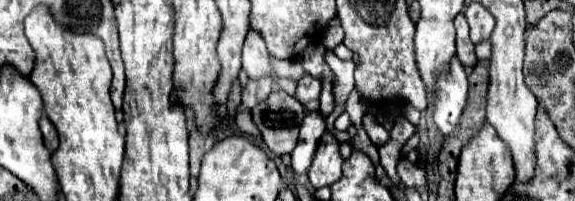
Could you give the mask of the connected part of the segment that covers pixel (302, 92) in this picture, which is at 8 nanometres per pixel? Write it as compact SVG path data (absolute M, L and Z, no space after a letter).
M306 73L306 75L298 81L298 89L296 89L296 95L294 95L294 97L296 97L302 105L306 105L308 101L318 99L318 97L320 97L320 91L322 91L320 81Z

